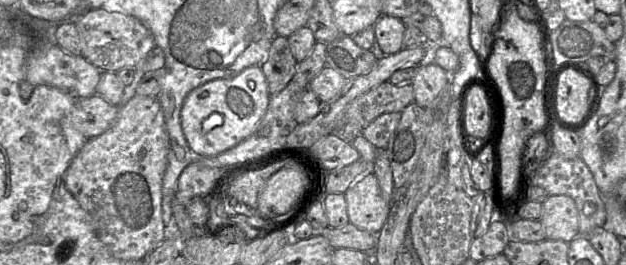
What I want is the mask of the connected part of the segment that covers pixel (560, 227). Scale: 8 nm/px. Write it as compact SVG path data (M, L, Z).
M549 195L542 203L540 219L546 239L571 242L579 236L579 220L576 204L567 195Z

